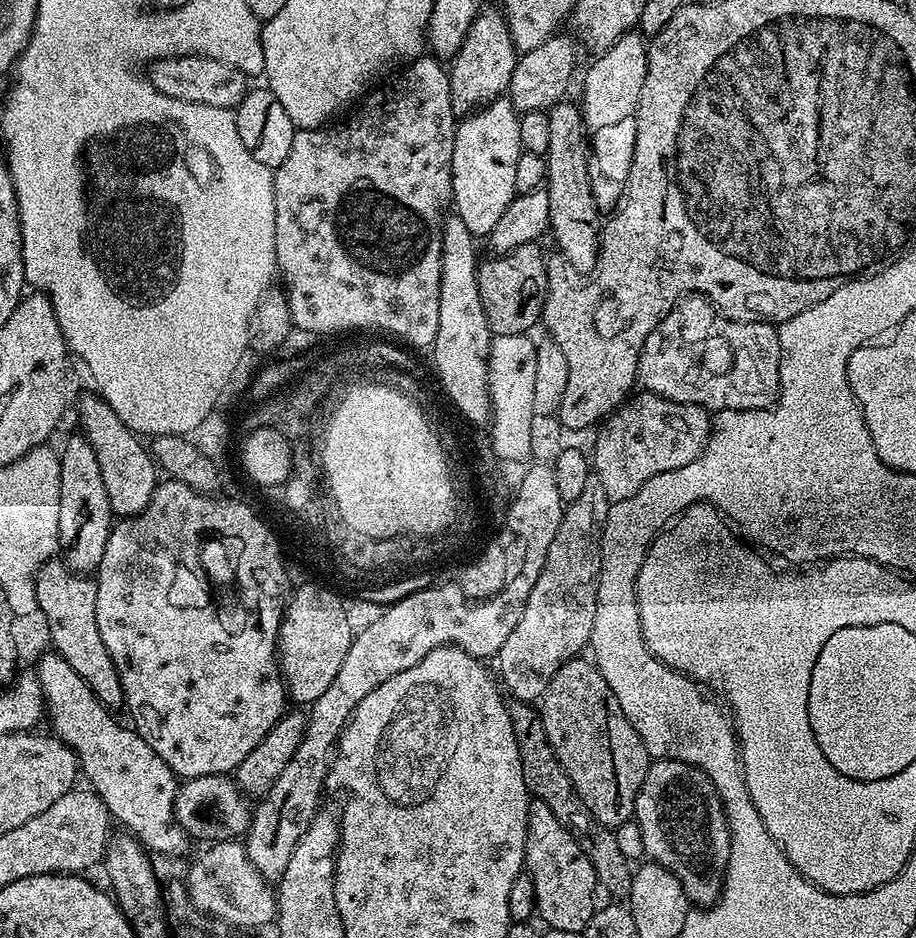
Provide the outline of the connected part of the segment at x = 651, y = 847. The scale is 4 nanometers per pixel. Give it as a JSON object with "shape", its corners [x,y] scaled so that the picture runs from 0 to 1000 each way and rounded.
{"shape":[[[712,810],[701,834],[701,842],[697,842],[692,873],[701,885],[704,914],[738,933],[745,949],[757,965],[776,966],[786,958],[786,948],[790,945],[790,929],[797,919],[799,890],[795,884],[795,869],[790,867],[790,856],[787,855],[779,834],[775,834],[773,826],[749,812]]]}

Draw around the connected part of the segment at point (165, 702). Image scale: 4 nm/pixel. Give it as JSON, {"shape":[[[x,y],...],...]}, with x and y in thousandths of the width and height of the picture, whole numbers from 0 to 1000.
{"shape":[[[187,510],[171,515],[168,527],[164,531],[164,535],[159,539],[159,544],[155,544],[148,550],[138,550],[128,553],[122,561],[122,568],[116,578],[116,591],[111,591],[111,599],[109,604],[103,611],[105,628],[107,629],[107,646],[105,654],[107,655],[107,676],[111,676],[111,684],[116,684],[116,693],[120,693],[120,701],[124,701],[124,710],[131,720],[131,726],[135,732],[135,744],[138,747],[138,759],[144,762],[143,771],[148,777],[148,781],[156,787],[164,795],[164,800],[168,800],[168,804],[172,804],[172,808],[177,808],[177,812],[181,812],[181,817],[186,817],[186,821],[191,823],[193,828],[209,829],[212,827],[242,827],[246,825],[257,824],[258,819],[264,812],[264,808],[269,808],[269,804],[273,804],[273,800],[277,800],[277,795],[282,795],[282,791],[286,791],[286,787],[290,787],[290,783],[295,783],[297,775],[306,769],[307,763],[312,758],[312,735],[310,732],[310,723],[306,720],[306,706],[303,703],[303,688],[306,686],[306,662],[310,660],[310,650],[312,647],[312,632],[314,627],[314,610],[310,607],[310,593],[306,590],[306,580],[301,577],[301,571],[279,551],[279,546],[275,542],[270,542],[266,537],[261,537],[258,533],[239,533],[239,528],[217,525],[207,518],[203,518],[197,512]]]}

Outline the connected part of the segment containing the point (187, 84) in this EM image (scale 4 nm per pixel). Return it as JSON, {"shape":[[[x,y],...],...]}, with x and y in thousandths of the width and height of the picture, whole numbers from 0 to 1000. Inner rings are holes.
{"shape":[[[184,60],[169,65],[163,71],[166,74],[160,74],[159,80],[174,98],[191,107],[255,117],[273,97],[270,79],[255,69],[253,64],[239,64],[228,60]]]}

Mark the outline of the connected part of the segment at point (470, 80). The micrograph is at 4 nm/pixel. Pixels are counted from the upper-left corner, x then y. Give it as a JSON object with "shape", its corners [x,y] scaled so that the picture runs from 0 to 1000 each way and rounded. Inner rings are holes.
{"shape":[[[529,7],[517,19],[500,58],[492,65],[489,83],[496,119],[514,122],[553,99],[564,63],[563,46],[557,38],[555,20],[545,7]]]}

